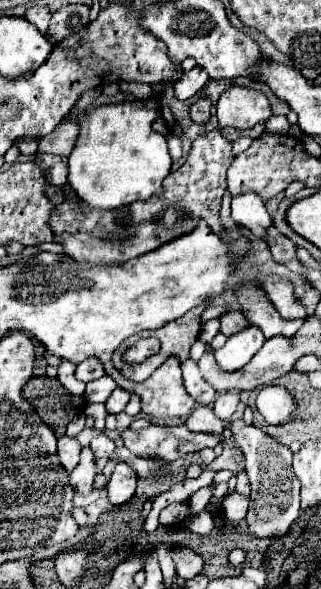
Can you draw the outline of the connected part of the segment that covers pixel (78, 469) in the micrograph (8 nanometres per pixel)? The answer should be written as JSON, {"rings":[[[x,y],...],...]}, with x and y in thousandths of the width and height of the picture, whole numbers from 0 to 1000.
{"rings":[[[259,761],[246,788],[215,805],[227,832],[240,839],[283,839],[290,835],[290,812],[296,812],[296,805],[302,805],[302,798],[296,798],[296,778],[290,778],[290,771],[283,771],[277,761]]]}

